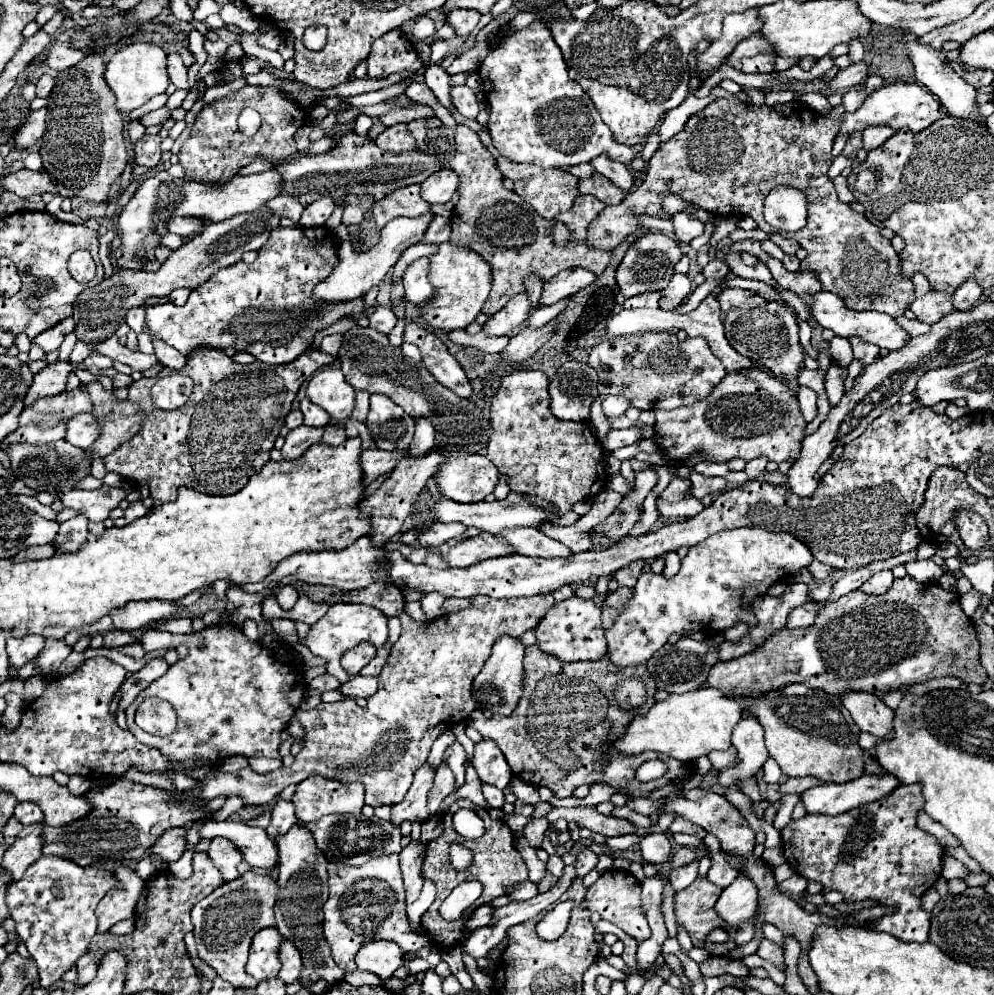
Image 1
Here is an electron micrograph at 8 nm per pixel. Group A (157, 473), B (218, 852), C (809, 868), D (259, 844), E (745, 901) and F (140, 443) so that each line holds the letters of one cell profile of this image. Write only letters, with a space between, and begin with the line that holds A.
A F
B
C
D
E

